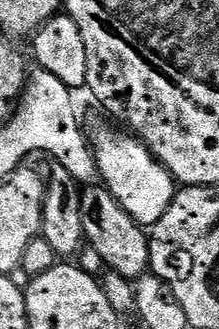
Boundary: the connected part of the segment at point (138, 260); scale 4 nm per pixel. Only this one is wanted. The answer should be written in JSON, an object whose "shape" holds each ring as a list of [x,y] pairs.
{"shape":[[[102,185],[86,187],[80,193],[81,222],[86,245],[97,251],[97,256],[105,260],[108,271],[119,273],[122,277],[136,280],[148,273],[151,264],[151,243],[144,227],[121,208],[121,204]]]}

